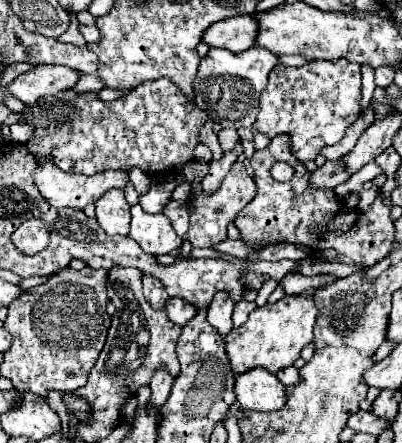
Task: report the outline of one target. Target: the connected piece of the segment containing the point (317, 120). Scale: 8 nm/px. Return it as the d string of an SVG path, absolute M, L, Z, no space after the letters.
M312 60L300 68L274 68L268 78L268 86L260 96L260 114L256 120L256 130L274 138L278 134L290 136L290 152L300 160L314 160L324 146L338 144L344 138L348 126L352 126L360 114L360 90L362 90L362 72L360 66L348 60Z

